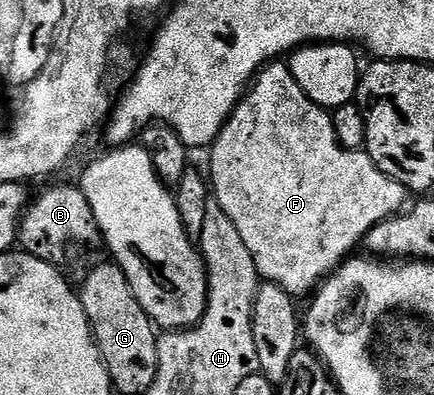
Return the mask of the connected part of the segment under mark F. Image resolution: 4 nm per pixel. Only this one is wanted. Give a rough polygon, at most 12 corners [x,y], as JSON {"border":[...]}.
{"border":[[289,63],[220,130],[213,199],[263,281],[309,297],[407,188]]}

